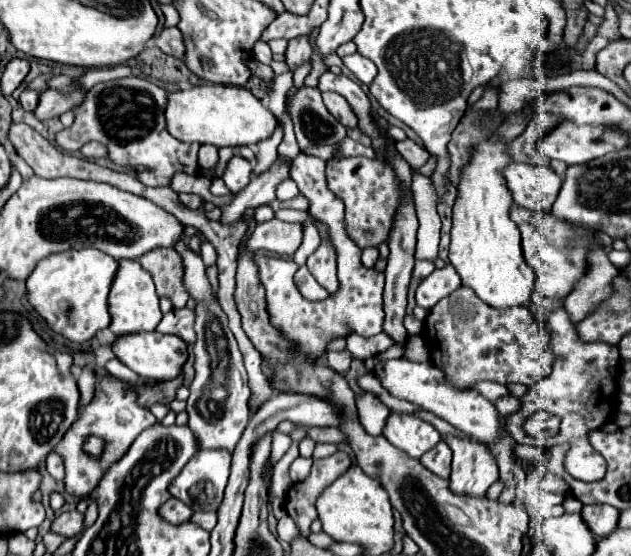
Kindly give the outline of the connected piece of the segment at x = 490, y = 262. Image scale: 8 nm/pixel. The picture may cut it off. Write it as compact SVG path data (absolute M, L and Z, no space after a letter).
M483 140L475 146L471 162L461 172L459 196L453 206L453 230L449 260L469 286L485 304L493 308L521 306L531 298L535 274L521 254L521 238L515 222L509 218L513 204L511 192L503 184L501 170L509 164L507 142Z

